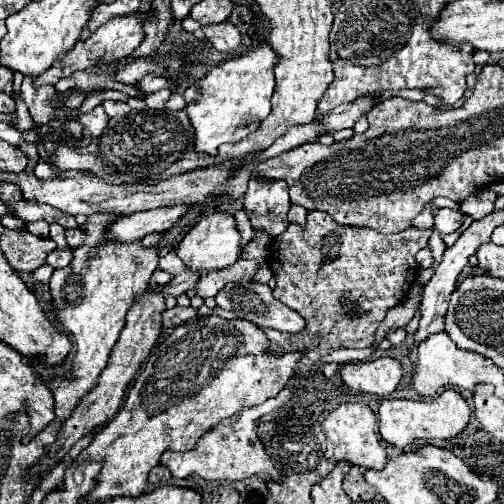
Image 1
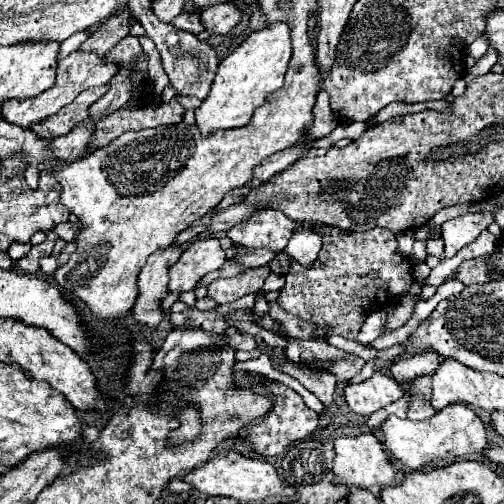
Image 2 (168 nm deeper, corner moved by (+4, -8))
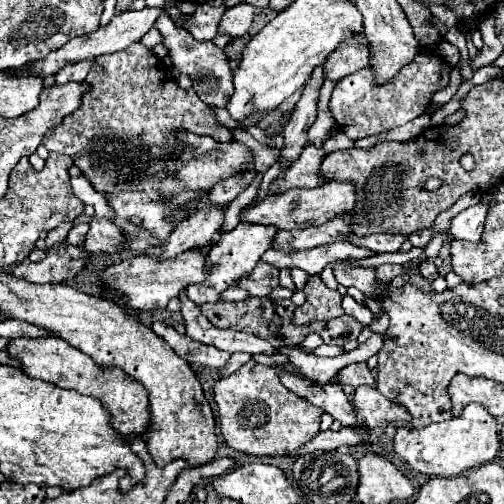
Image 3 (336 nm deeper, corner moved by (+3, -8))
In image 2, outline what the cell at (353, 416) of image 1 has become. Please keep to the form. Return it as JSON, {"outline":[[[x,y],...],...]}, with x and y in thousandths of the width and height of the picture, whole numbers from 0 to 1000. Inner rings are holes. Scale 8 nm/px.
{"outline":[[[710,861],[698,869],[671,869],[663,877],[663,956],[690,968],[722,968],[722,972],[758,972],[782,960],[782,929],[774,909],[766,905],[758,881],[742,861]]]}

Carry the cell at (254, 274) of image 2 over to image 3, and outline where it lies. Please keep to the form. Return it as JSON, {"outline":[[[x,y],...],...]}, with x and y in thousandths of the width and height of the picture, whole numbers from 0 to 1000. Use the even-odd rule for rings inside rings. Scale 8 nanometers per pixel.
{"outline":[[[510,520],[510,532],[494,548],[482,548],[466,567],[490,575],[494,587],[522,591],[534,587],[534,579],[554,567],[550,548],[554,548],[554,532],[526,520]]]}

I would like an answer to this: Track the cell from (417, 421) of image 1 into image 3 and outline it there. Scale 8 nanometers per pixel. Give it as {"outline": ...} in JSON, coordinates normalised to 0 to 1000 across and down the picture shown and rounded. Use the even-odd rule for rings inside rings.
{"outline":[[[927,802],[915,825],[887,837],[851,841],[843,849],[788,849],[780,869],[780,893],[804,909],[804,917],[847,944],[907,944],[927,929],[974,917],[990,893],[986,833],[954,810],[954,802]]]}

